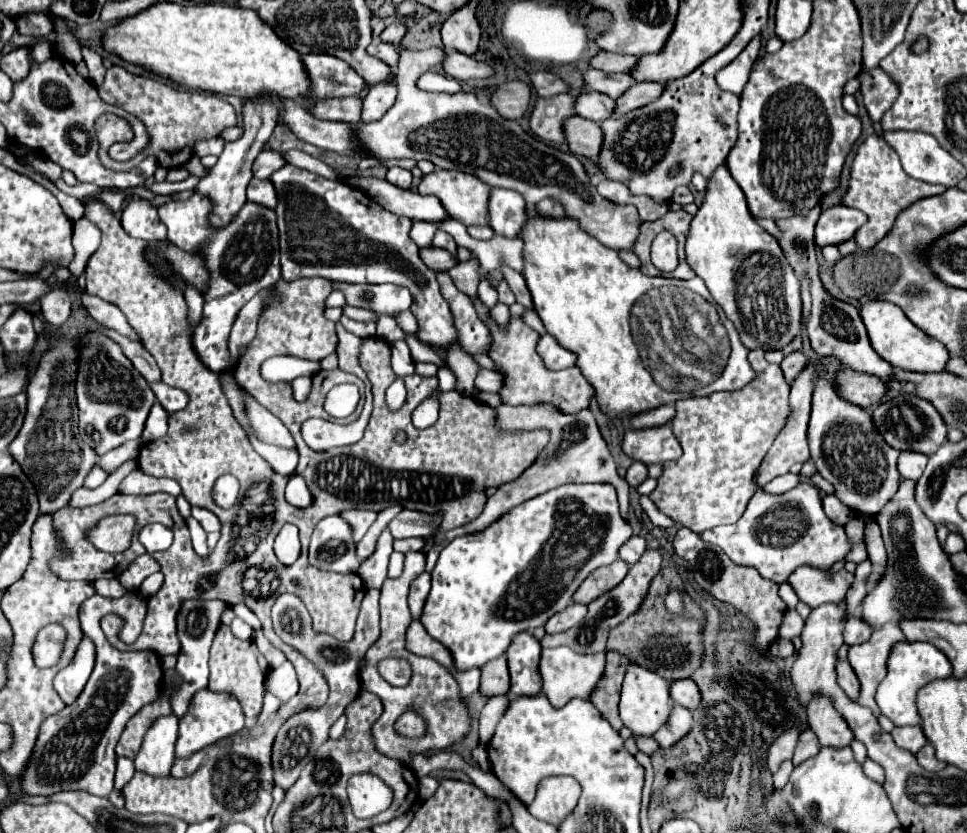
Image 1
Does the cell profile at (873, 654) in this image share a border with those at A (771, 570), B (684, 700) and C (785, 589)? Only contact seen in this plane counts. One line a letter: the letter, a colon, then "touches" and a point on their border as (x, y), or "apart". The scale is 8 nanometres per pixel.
A: apart
B: apart
C: apart

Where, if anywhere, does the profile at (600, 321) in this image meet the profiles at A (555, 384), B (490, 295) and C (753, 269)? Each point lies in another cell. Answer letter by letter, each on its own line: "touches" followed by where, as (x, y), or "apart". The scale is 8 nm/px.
A: touches (585, 379)
B: apart
C: touches (705, 285)

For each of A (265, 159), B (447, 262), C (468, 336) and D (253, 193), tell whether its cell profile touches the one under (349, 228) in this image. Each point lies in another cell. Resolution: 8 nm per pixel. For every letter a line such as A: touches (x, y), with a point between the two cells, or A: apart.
A: touches (276, 169)
B: touches (426, 264)
C: touches (449, 307)
D: touches (275, 192)

